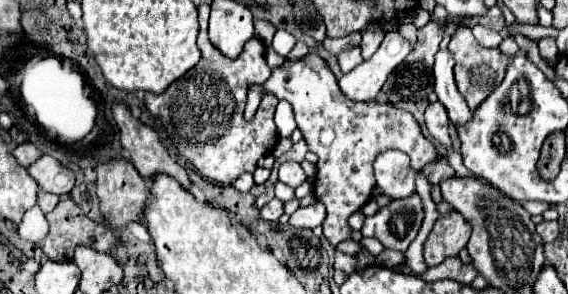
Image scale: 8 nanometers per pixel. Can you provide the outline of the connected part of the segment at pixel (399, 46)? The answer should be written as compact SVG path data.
M397 31L385 33L385 39L377 53L339 79L343 95L353 101L375 99L389 73L409 55L409 51L409 43Z

